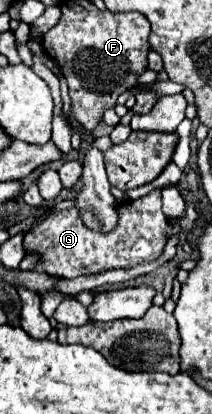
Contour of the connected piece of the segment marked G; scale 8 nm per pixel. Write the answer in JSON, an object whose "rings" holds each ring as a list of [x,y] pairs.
{"rings":[[[153,190],[139,200],[121,202],[117,206],[117,216],[117,228],[113,228],[113,232],[99,234],[83,224],[79,208],[55,210],[25,234],[23,246],[25,250],[41,254],[37,272],[45,272],[55,278],[77,278],[113,268],[131,268],[159,258],[163,246],[167,244],[167,216],[161,212],[161,190]]]}

